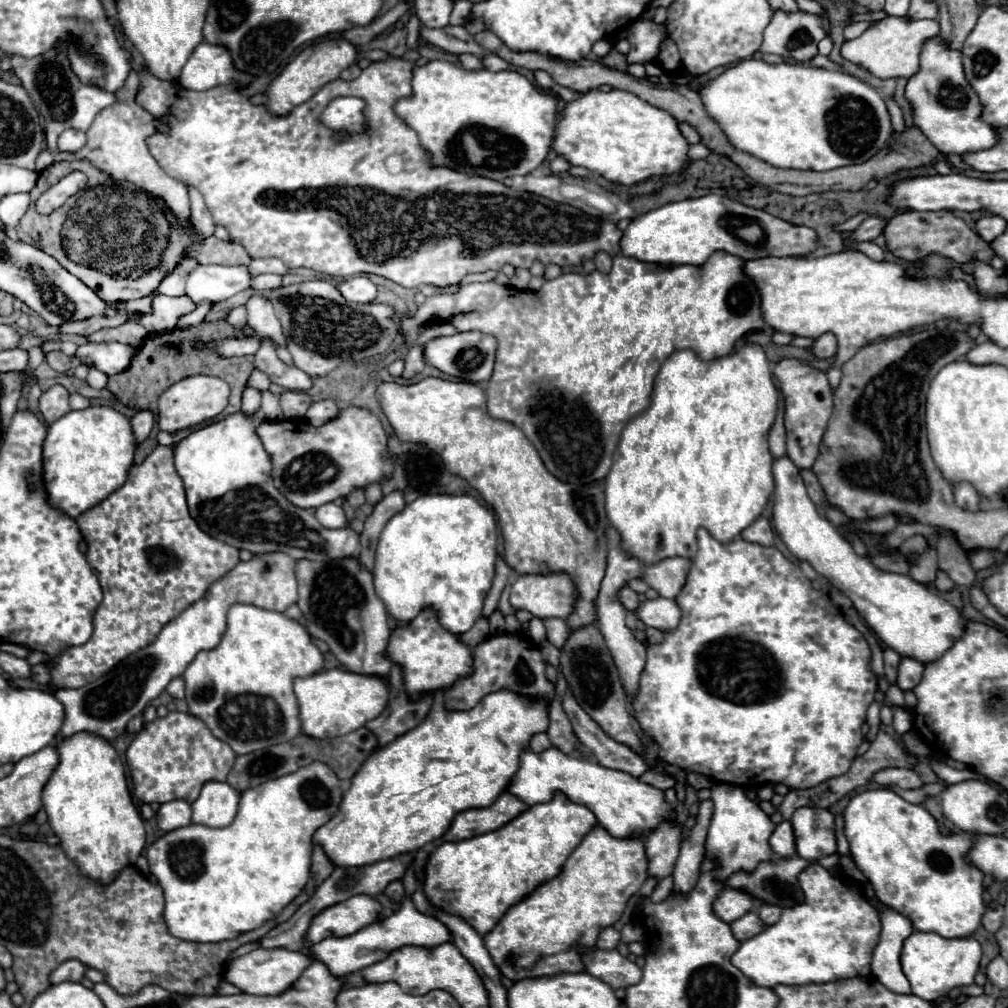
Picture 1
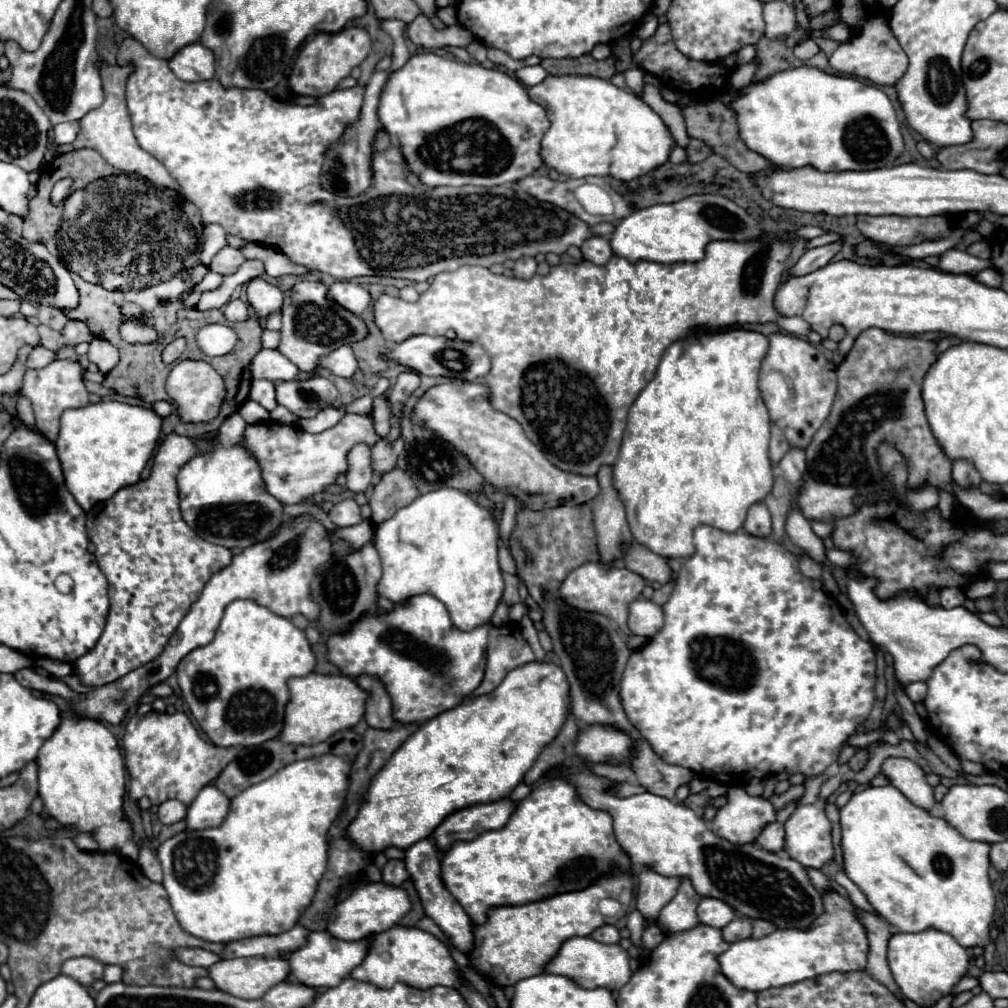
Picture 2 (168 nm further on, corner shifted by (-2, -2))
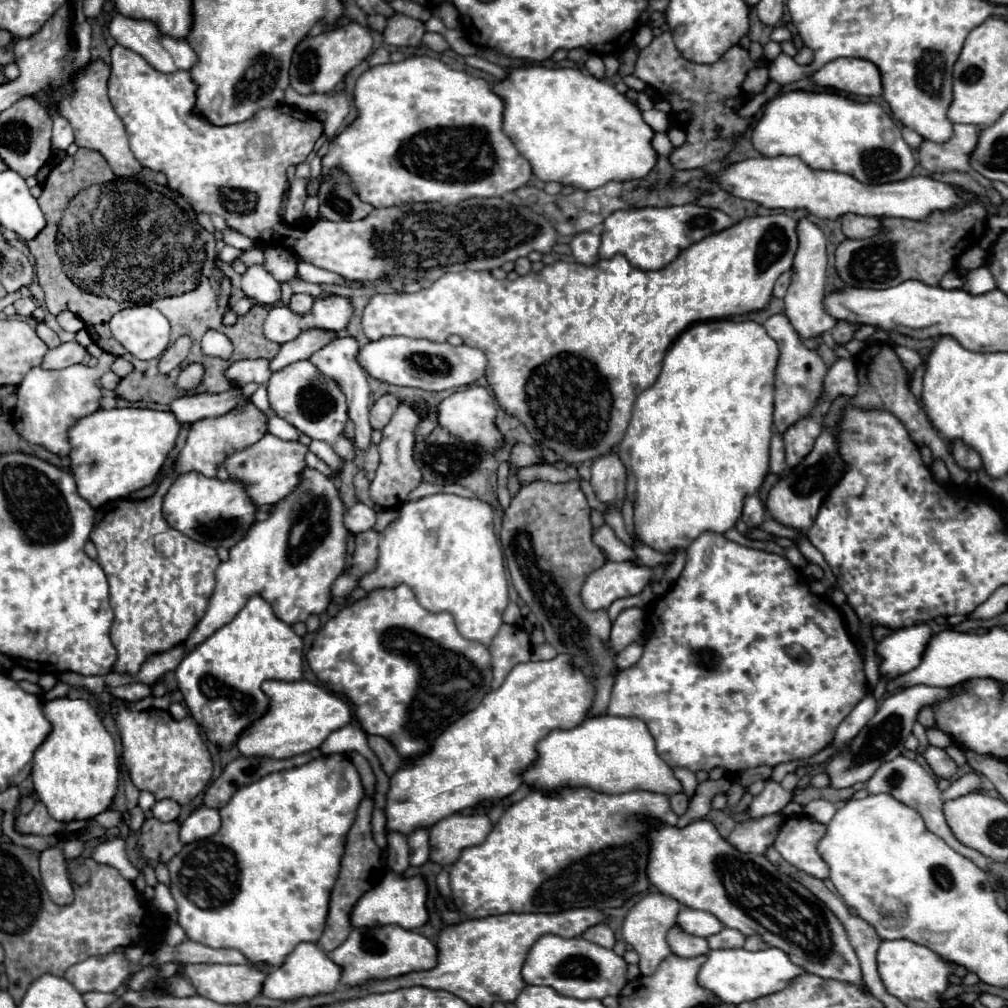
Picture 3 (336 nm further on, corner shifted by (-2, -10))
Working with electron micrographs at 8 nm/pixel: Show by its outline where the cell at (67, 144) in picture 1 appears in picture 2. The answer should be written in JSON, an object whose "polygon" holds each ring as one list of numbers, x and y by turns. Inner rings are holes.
{"polygon":[[65,122,53,128,55,144,71,144,79,134,79,122]]}

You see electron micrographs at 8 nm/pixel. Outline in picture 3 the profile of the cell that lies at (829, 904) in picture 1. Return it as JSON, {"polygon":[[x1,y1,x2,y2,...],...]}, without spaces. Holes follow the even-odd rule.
{"polygon":[[765,948,759,952,749,952,749,950,709,950,703,966,699,968,697,974,697,984,701,988,711,990,721,1002,727,1004,741,1004,749,1000,757,1000,761,996,773,994,781,988,787,986,787,982,805,970,795,966,789,956,779,950,779,948]]}

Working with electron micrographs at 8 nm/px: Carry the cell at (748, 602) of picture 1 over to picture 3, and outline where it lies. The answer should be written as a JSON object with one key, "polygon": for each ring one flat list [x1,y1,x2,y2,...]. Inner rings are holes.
{"polygon":[[703,532,697,540,693,540,693,544,687,548,687,562,685,562,681,576,677,578,675,586,649,608,647,620,651,626,651,634,649,634,649,640,645,640,645,644,643,644,643,656,637,664,633,664,631,668,625,668,617,674,607,714,641,718,649,726,649,732,657,746,657,754,673,768,681,766,681,768,689,768,693,772,699,772,699,770,709,772,709,770,721,766,733,774,737,774,745,768,755,768,755,766,763,766,763,764,777,766,781,762,811,758,813,754,821,752,825,746,831,744,841,720,867,694,867,688,865,688,867,678,863,672,863,662,861,662,859,650,853,644,853,640,849,638,843,618,831,606,831,602,811,594,807,582,803,578,799,578,799,574,795,572,791,562,785,560,783,556,741,546,737,542,727,540,723,534]]}

